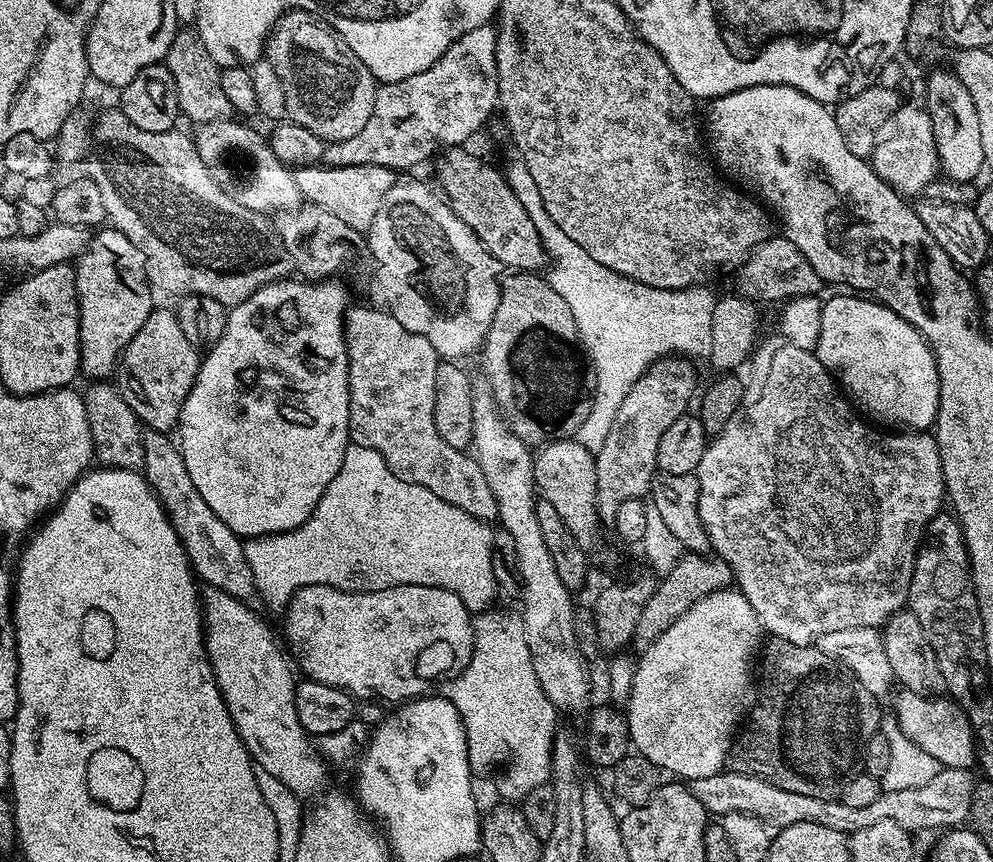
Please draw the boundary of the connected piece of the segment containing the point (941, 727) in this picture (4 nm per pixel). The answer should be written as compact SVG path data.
M907 690L897 691L895 696L897 720L895 723L909 740L916 743L945 768L971 769L976 764L974 730L955 700L923 696Z

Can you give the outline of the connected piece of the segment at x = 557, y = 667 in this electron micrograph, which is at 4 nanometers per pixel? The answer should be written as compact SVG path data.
M477 395L472 401L474 459L479 462L482 474L486 474L486 482L496 499L499 527L514 538L524 600L524 633L534 662L534 674L538 674L538 682L542 682L542 690L557 713L580 712L589 707L589 661L582 650L578 650L578 638L574 638L576 613L572 604L573 593L562 586L562 578L558 578L558 569L554 567L554 554L550 554L542 538L542 526L538 526L538 489L532 477L534 454L529 445L518 439L508 427L495 399L491 395L483 395Z

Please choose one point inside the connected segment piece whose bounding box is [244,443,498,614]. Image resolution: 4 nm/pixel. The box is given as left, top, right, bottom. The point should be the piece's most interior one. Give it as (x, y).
(370, 531)

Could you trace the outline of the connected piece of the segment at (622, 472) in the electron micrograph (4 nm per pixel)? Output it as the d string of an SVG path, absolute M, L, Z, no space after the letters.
M665 358L653 364L638 382L634 382L634 386L630 386L626 398L622 398L610 434L606 434L606 442L602 442L595 453L598 474L596 505L601 521L615 521L622 502L638 500L651 493L658 476L658 442L662 442L662 434L674 426L677 418L689 411L688 403L692 395L693 400L697 395L696 372L691 362L688 358Z

